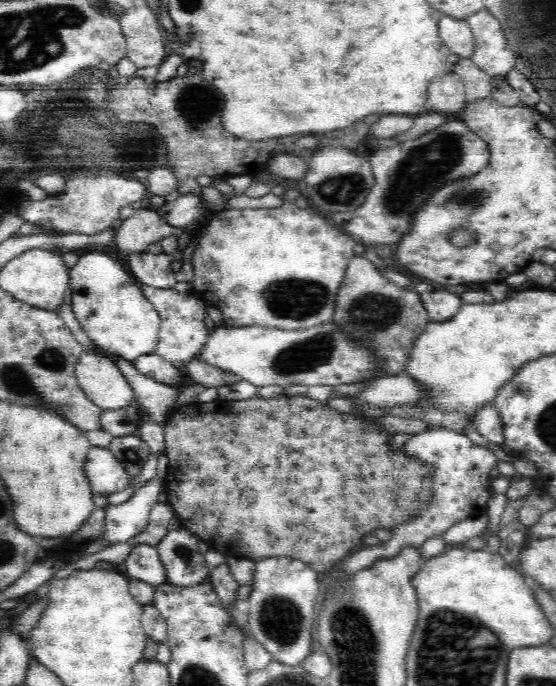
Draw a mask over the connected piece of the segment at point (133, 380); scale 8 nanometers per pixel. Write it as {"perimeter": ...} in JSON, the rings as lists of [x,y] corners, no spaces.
{"perimeter":[[[116,357],[113,362],[117,363],[117,367],[132,387],[135,402],[164,428],[167,412],[175,405],[179,390],[141,373],[132,361]]]}

